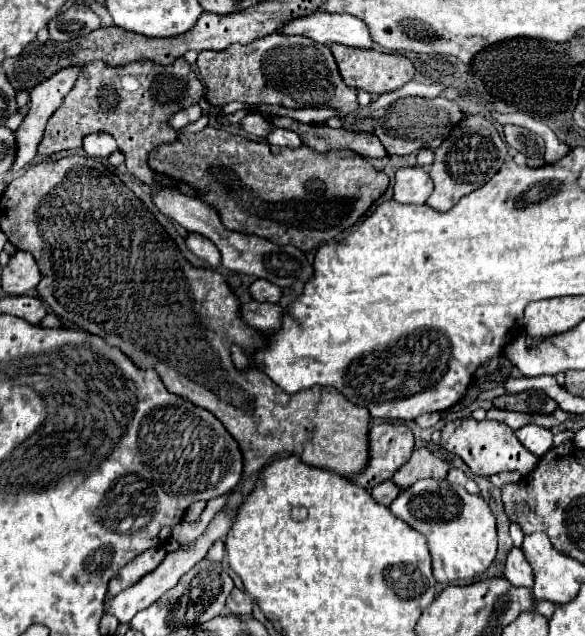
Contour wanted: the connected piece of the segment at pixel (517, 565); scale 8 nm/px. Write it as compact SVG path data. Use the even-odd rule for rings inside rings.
M512 549L506 559L506 579L516 587L534 587L534 571L530 563L524 559L524 553L520 549Z

